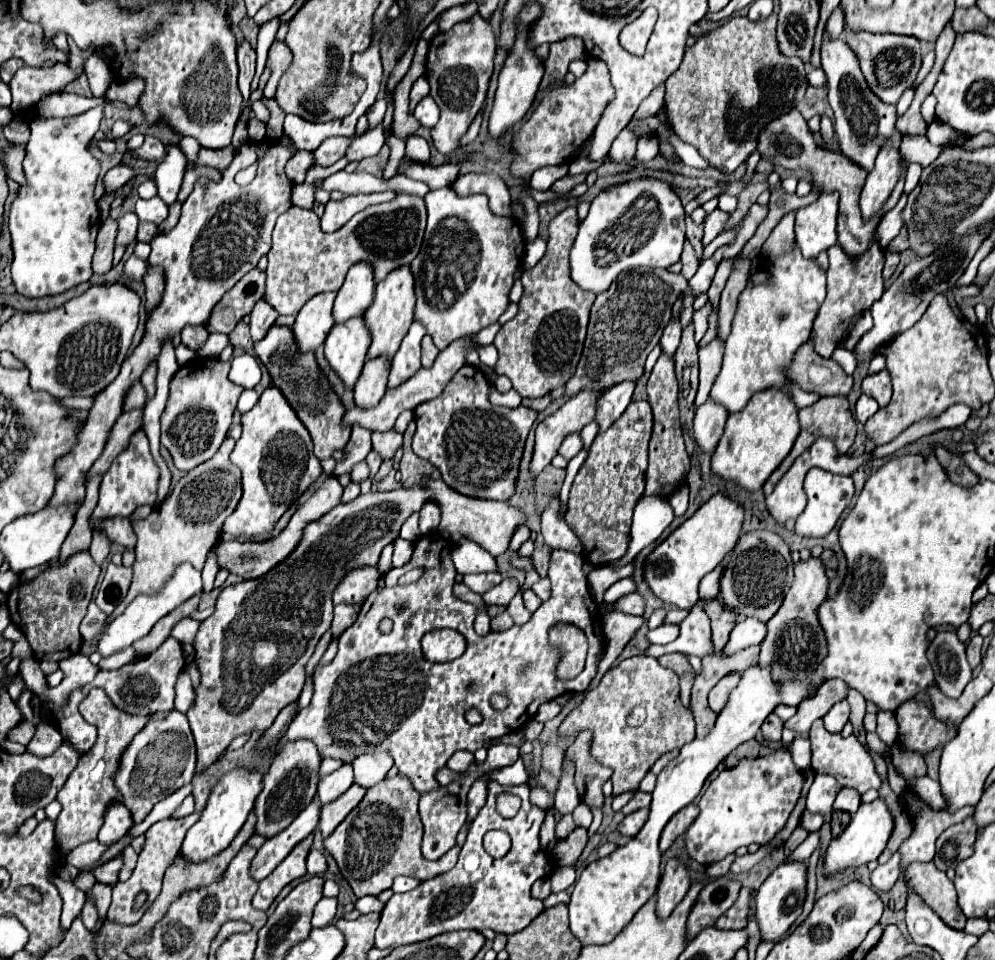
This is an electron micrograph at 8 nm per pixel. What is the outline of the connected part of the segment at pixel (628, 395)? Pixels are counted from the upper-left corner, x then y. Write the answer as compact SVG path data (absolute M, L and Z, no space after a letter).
M626 380L626 382L620 382L620 384L608 388L608 392L602 394L602 398L598 400L598 414L596 414L600 432L608 430L612 426L612 422L628 408L628 404L632 402L634 388L636 388L636 382Z

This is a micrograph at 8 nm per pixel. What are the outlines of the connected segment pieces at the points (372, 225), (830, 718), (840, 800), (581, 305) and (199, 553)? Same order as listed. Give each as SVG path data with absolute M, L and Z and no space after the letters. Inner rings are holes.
M396 192L394 200L390 202L368 206L364 212L356 214L348 224L332 234L324 234L320 230L318 216L312 210L292 206L278 218L272 234L264 300L272 304L278 314L298 314L312 296L320 292L340 290L348 268L362 260L372 262L376 282L384 280L390 270L410 264L416 258L422 244L424 228L424 200L416 194L406 192Z
M842 700L842 702L834 704L832 712L828 712L822 720L824 722L834 722L834 732L842 732L842 728L848 722L848 718L850 718L850 706L848 706L846 700Z
M842 788L840 794L836 796L836 802L834 802L834 810L842 810L842 812L848 812L848 814L854 814L860 806L860 794L852 788Z
M576 208L560 212L550 222L548 230L550 236L544 258L534 268L522 272L520 282L524 286L524 294L518 302L518 314L500 328L494 340L500 354L494 372L498 376L508 376L512 388L522 398L542 398L570 380L582 354L590 306L596 298L596 294L572 284L568 270L568 254L578 232Z
M228 436L220 446L220 450L208 462L202 462L194 470L186 472L172 486L164 502L156 504L146 518L142 520L130 518L134 532L138 536L138 544L136 544L138 562L134 562L132 566L134 578L128 596L122 600L122 604L116 606L112 614L114 618L120 616L124 608L132 602L132 598L136 598L138 594L154 594L156 590L160 590L178 564L190 562L194 568L200 570L204 568L210 550L222 536L224 520L236 510L236 504L240 502L242 496L240 470L236 468L236 464L230 462L232 450L234 450L234 440Z

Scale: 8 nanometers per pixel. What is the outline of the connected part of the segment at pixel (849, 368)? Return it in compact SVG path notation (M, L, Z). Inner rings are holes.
M836 348L836 352L834 352L832 358L842 366L844 372L848 372L848 374L854 372L854 368L856 368L856 356L852 352L848 352L844 348Z

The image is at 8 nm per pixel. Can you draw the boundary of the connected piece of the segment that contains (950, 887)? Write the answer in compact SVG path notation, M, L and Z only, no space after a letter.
M934 862L908 864L908 868L904 868L904 880L910 890L926 900L926 904L944 920L944 924L954 930L964 930L966 916L956 904L954 884L934 866Z

